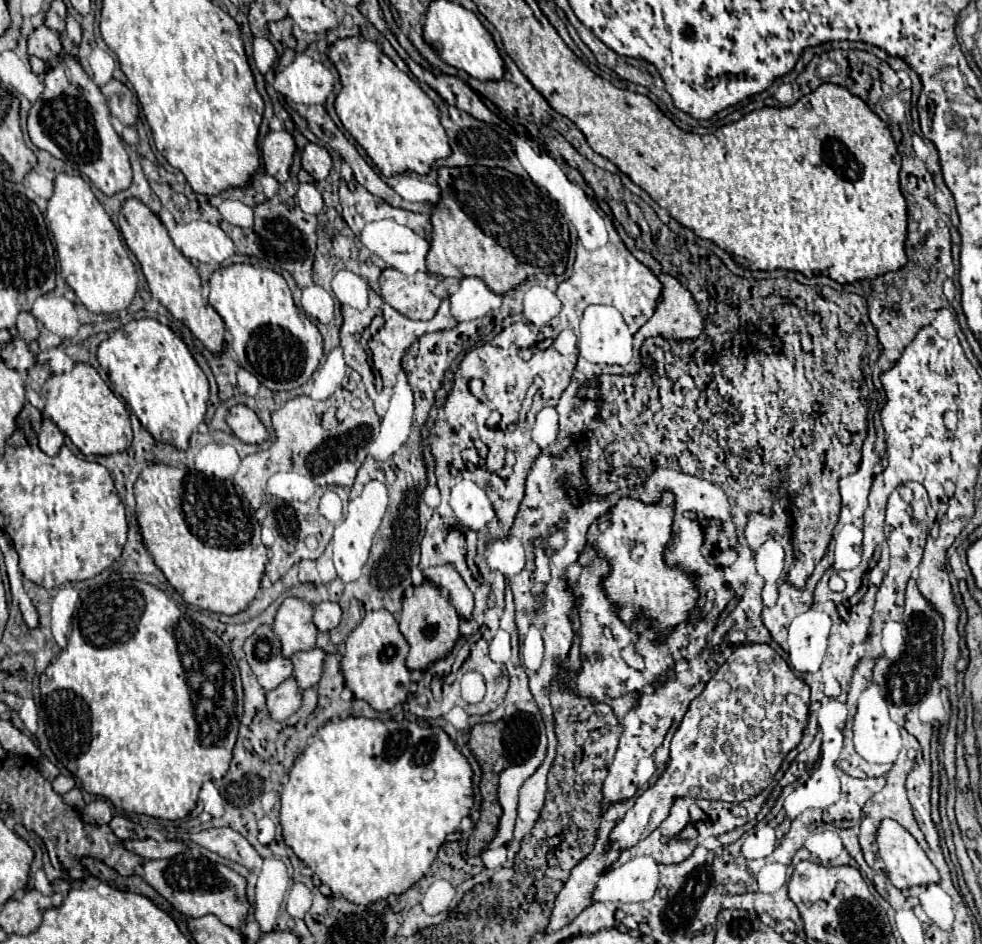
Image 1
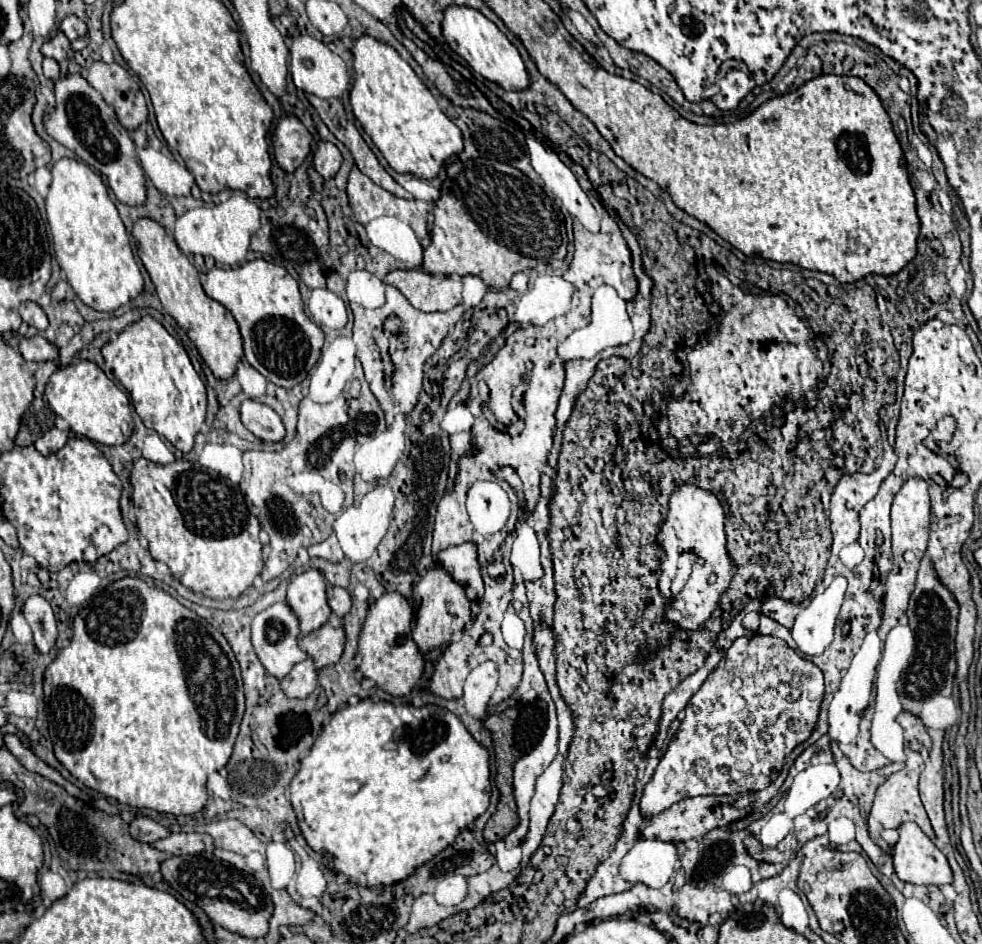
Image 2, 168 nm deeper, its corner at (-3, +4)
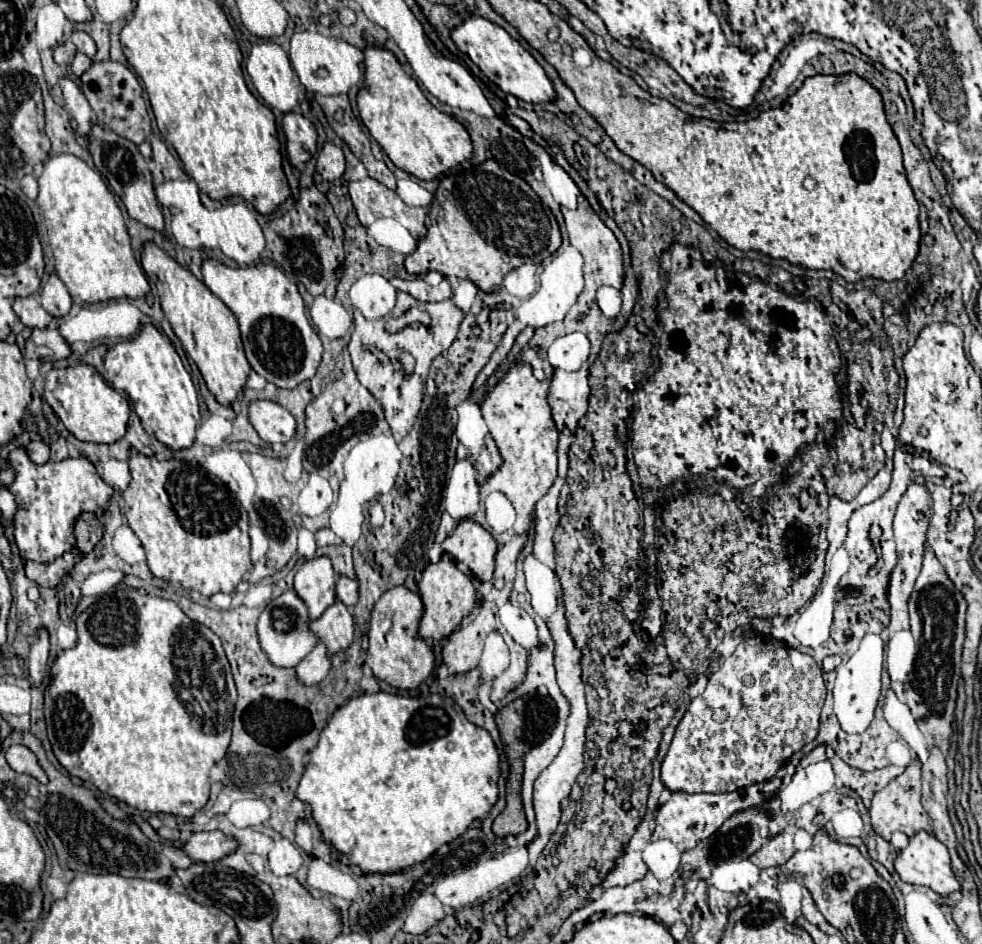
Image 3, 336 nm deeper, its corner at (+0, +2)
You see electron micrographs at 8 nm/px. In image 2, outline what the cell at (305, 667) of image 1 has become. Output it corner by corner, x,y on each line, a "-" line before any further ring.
325,623
321,629
307,633
301,641
299,647
307,651
309,657
315,659
315,667
323,669
327,665
333,665
339,661
345,649
345,629
343,625
331,627

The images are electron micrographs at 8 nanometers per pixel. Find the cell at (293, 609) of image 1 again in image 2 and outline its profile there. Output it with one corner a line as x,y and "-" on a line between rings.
307,569
295,575
287,589
287,603
299,615
301,637
319,629
331,615
327,605
327,581
321,571

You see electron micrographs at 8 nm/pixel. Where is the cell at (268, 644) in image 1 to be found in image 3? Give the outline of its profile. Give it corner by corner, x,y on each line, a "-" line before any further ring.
286,591
280,597
272,599
258,619
258,641
266,657
276,667
296,667
318,643
316,635
308,629
308,609
294,591

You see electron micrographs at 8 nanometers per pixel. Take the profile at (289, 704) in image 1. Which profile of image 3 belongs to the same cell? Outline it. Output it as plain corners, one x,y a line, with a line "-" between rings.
318,643
300,665
296,665
296,677
302,685
318,685
330,671
330,657
326,655
326,647

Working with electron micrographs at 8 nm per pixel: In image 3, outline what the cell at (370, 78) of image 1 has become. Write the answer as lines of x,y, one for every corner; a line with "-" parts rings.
364,49
364,85
358,91
358,113
370,135
378,141
390,161
422,181
432,181
436,175
472,157
472,141
468,131
450,115
438,111
422,93
396,55
388,49

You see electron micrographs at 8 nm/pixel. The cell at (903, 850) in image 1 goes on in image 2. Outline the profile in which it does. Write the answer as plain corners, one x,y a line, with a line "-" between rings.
903,823
899,827
899,841
893,847
895,873
901,881
913,885
945,885
953,881
953,871
941,849
921,831
917,823

